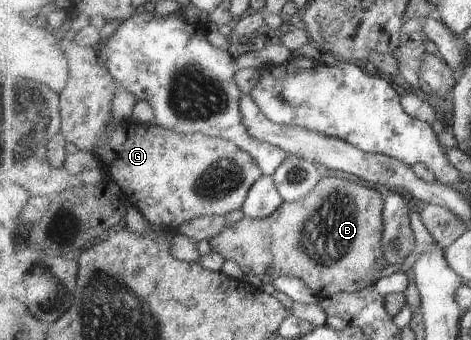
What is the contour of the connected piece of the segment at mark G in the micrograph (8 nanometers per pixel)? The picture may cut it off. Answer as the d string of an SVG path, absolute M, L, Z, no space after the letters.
M63 39L62 48L67 53L68 61L71 64L71 78L70 81L68 81L66 89L61 93L60 107L63 119L61 132L64 133L65 139L70 141L70 143L73 143L78 150L92 151L94 155L100 157L101 168L105 171L106 175L120 186L124 198L129 200L132 205L136 206L136 209L144 215L155 229L161 229L173 233L176 232L180 226L183 226L184 223L191 222L197 217L216 215L224 216L226 213L236 211L236 209L241 209L243 207L243 203L246 201L247 195L252 189L252 186L254 186L264 174L262 169L260 169L260 165L256 163L255 159L247 151L238 147L238 145L231 140L212 137L212 135L206 135L206 133L203 133L202 131L198 133L178 133L178 131L172 131L172 129L168 129L168 127L160 127L160 125L156 125L154 121L149 123L130 123L128 125L120 123L116 129L108 131L108 123L112 123L112 119L115 118L115 112L112 111L116 99L114 77L112 77L111 73L107 70L107 67L100 63L99 53L92 47L82 47L82 45L74 43L73 40Z

